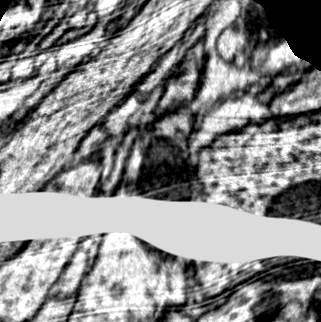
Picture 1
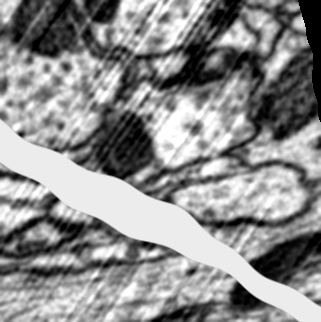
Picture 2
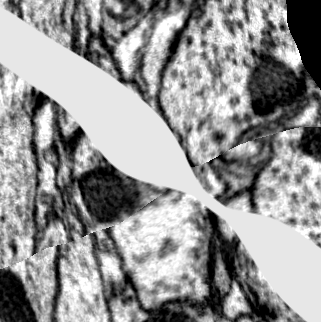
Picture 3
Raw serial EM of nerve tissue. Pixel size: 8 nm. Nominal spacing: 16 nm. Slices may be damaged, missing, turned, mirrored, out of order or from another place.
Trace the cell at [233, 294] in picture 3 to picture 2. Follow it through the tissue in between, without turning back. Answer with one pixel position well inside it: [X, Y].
[238, 35]

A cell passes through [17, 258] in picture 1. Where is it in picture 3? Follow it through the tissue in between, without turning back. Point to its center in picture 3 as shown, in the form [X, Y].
[81, 313]

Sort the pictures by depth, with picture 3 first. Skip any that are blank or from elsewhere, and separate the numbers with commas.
3, 2, 1

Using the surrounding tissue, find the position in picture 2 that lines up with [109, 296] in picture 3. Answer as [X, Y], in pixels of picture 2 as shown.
[242, 168]

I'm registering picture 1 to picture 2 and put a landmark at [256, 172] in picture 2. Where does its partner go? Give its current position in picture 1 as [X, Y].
[42, 294]

